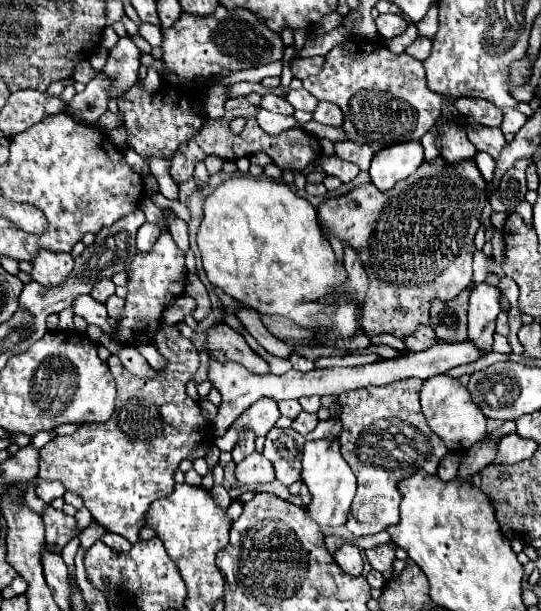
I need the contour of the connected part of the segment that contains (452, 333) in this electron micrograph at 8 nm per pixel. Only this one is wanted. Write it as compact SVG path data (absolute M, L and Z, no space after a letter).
M470 290L460 292L452 302L434 302L430 312L430 326L440 340L464 342L466 338L466 312Z

